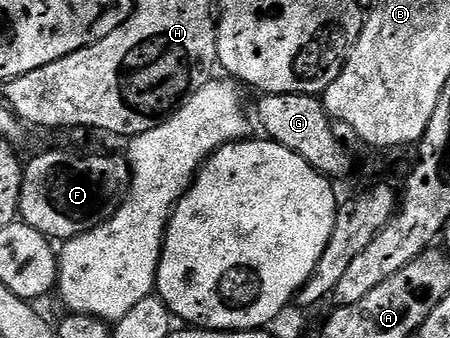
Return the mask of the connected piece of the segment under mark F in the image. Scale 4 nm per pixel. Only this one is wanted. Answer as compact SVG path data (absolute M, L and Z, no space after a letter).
M44 152L24 164L19 219L53 242L73 240L114 215L126 192L128 161L120 156L79 156L76 152Z

